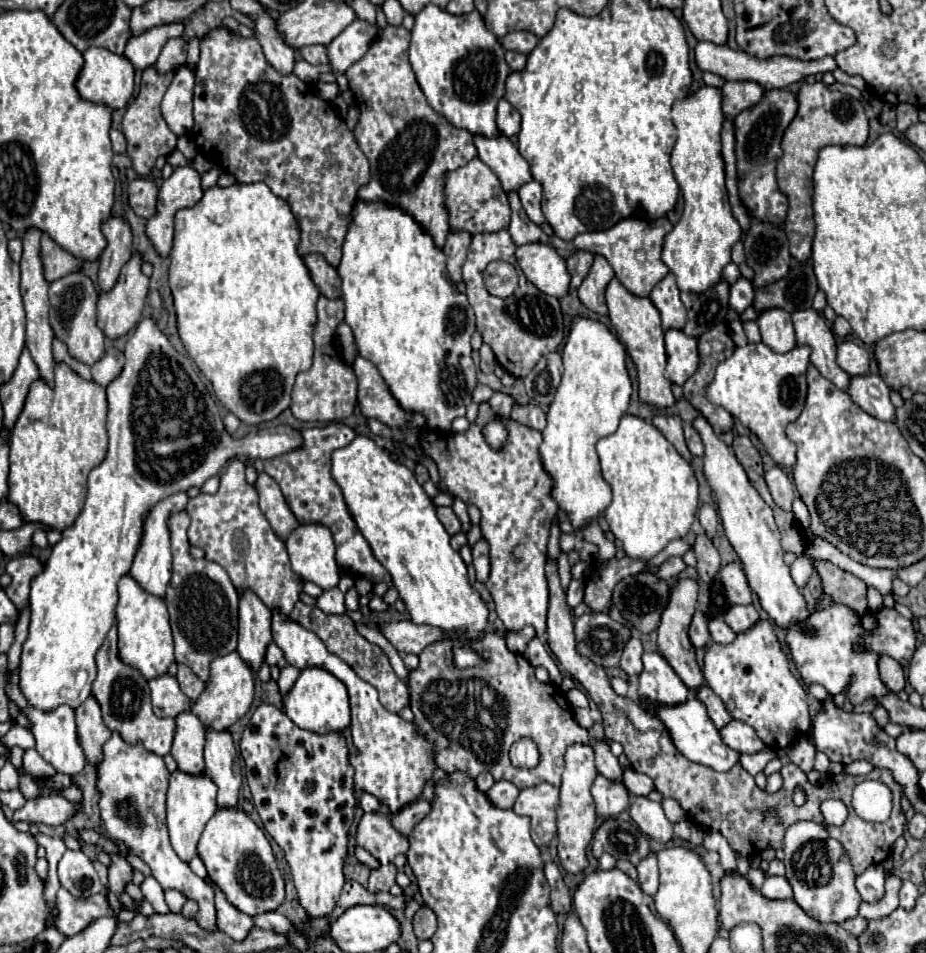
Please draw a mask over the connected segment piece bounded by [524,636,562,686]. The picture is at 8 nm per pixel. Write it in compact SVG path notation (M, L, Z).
M534 636L534 638L528 642L528 646L526 646L526 650L524 650L524 658L526 658L534 668L536 668L536 666L544 666L544 668L550 672L550 680L552 680L554 686L560 686L560 684L562 684L562 674L560 674L560 670L556 668L556 664L552 662L550 654L546 652L546 647L538 636Z

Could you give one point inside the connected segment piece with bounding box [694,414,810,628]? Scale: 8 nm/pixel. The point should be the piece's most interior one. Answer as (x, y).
(748, 521)

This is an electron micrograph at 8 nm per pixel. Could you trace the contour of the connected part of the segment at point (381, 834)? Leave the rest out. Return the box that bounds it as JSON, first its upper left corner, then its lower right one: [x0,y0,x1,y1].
[356,806,408,864]

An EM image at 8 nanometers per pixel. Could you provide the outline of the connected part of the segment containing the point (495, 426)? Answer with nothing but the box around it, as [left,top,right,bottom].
[484,422,506,448]

